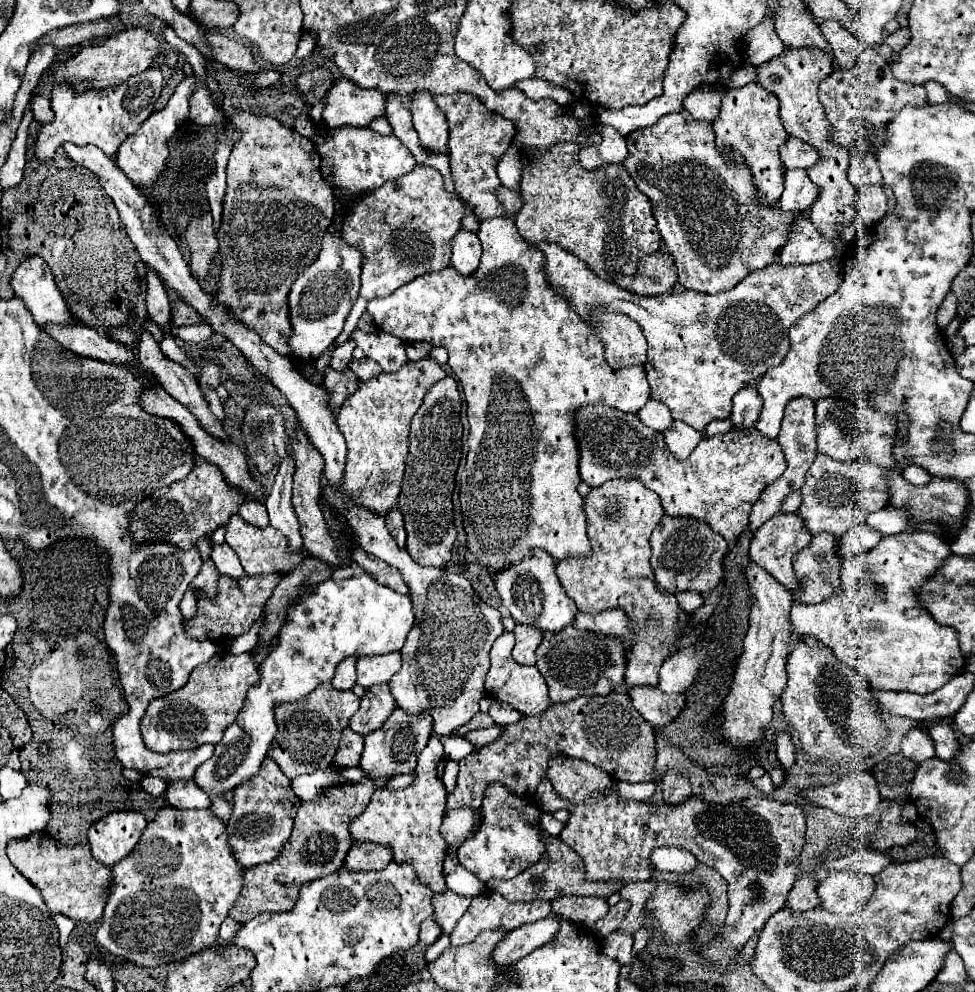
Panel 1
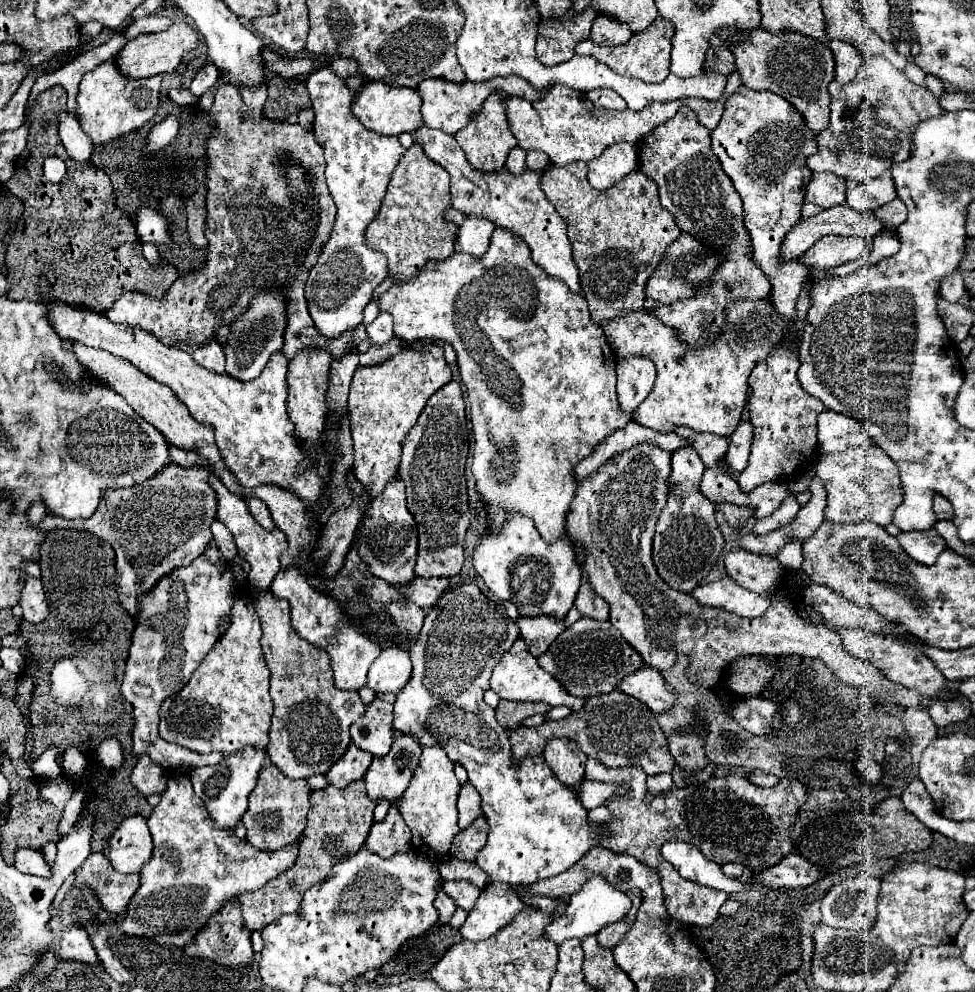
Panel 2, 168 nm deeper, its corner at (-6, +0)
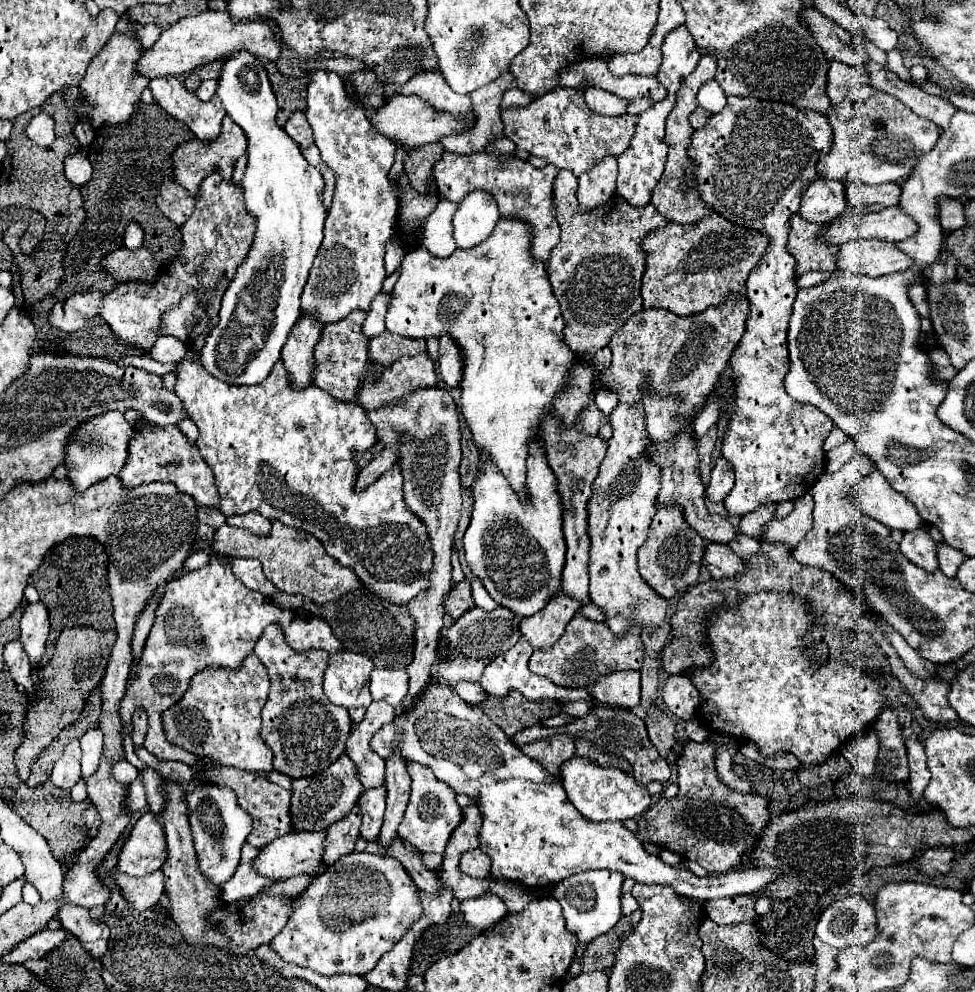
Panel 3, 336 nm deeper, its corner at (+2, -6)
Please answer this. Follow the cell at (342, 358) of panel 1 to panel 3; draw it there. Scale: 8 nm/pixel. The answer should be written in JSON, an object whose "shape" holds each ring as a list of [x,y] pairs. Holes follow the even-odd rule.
{"shape":[[[182,360],[178,364],[178,370],[176,370],[176,384],[174,384],[174,392],[178,394],[178,398],[182,398],[184,406],[186,406],[186,412],[190,414],[192,422],[198,426],[200,430],[200,438],[198,438],[198,448],[200,448],[200,454],[206,458],[208,466],[212,468],[214,472],[214,482],[216,482],[216,488],[218,488],[218,496],[220,496],[220,502],[218,502],[218,510],[222,510],[224,516],[234,516],[234,514],[246,514],[246,512],[260,512],[264,518],[268,520],[278,520],[286,526],[292,526],[296,530],[304,530],[304,532],[310,532],[312,536],[316,536],[324,550],[336,558],[342,566],[348,566],[356,572],[356,576],[362,580],[362,584],[374,592],[378,598],[382,600],[390,600],[390,602],[396,602],[396,604],[406,604],[410,602],[418,592],[424,592],[430,588],[430,580],[428,580],[428,574],[432,570],[432,558],[434,558],[434,552],[432,552],[432,542],[430,542],[430,536],[428,536],[428,530],[424,526],[424,522],[420,518],[416,518],[406,502],[404,502],[404,490],[402,490],[402,474],[400,474],[400,464],[396,462],[390,470],[386,470],[376,482],[372,482],[366,490],[356,490],[356,478],[358,478],[358,464],[354,460],[354,456],[358,454],[366,454],[370,450],[374,450],[376,442],[378,442],[378,436],[376,436],[376,428],[372,426],[372,422],[368,420],[366,412],[360,408],[360,406],[354,406],[354,404],[346,404],[346,402],[338,402],[334,400],[330,394],[326,394],[324,390],[318,390],[316,386],[308,386],[308,388],[302,388],[302,390],[292,390],[290,386],[290,380],[288,380],[288,372],[282,364],[282,360],[276,362],[274,370],[270,372],[270,376],[256,384],[256,386],[226,386],[226,382],[218,382],[212,374],[208,374],[198,362],[192,362],[192,360]]]}

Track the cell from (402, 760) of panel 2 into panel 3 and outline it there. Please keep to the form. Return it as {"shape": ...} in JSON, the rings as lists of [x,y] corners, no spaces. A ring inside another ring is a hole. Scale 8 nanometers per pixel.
{"shape":[[[386,788],[368,790],[360,796],[362,806],[362,826],[360,826],[360,838],[366,842],[376,842],[382,822],[384,822],[384,808],[386,808]]]}

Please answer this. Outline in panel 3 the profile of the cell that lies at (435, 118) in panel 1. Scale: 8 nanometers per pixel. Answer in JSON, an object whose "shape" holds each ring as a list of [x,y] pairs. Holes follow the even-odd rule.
{"shape":[[[422,70],[418,74],[414,74],[414,78],[410,78],[406,84],[396,84],[396,92],[410,96],[410,94],[418,94],[422,98],[426,98],[436,110],[446,110],[450,114],[458,114],[458,116],[466,116],[472,112],[472,102],[470,96],[460,96],[454,90],[450,90],[450,86],[446,84],[446,80],[442,78],[440,70]]]}

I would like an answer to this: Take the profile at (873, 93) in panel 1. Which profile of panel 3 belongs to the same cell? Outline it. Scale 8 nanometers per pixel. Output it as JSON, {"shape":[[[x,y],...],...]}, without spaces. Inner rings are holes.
{"shape":[[[872,86],[852,90],[842,104],[830,108],[828,120],[834,142],[832,150],[818,162],[818,174],[826,180],[858,180],[872,186],[902,182],[912,174],[918,158],[928,154],[938,140],[938,126],[934,122],[916,116],[908,106]]]}

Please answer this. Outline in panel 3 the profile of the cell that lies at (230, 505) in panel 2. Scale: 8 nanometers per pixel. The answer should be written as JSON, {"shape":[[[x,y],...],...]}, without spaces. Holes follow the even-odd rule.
{"shape":[[[138,424],[128,444],[126,466],[120,470],[122,488],[132,490],[140,484],[150,482],[172,482],[180,492],[190,494],[200,506],[216,506],[218,494],[212,478],[212,470],[206,460],[200,456],[200,450],[188,442],[178,426],[156,426],[156,424]]]}

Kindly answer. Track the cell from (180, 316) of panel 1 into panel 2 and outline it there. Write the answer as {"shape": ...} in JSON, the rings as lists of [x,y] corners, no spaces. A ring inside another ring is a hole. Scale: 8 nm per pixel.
{"shape":[[[232,84],[218,86],[212,114],[216,126],[208,144],[206,266],[200,272],[178,278],[162,300],[140,292],[124,292],[106,316],[118,324],[138,326],[154,334],[166,346],[204,346],[216,336],[220,326],[230,326],[232,320],[250,308],[254,294],[280,290],[286,298],[286,332],[278,354],[284,354],[286,360],[292,360],[306,348],[324,348],[332,358],[342,358],[348,350],[362,342],[370,342],[364,324],[346,332],[346,336],[338,336],[338,340],[322,340],[306,308],[304,282],[310,268],[316,264],[322,246],[330,238],[336,216],[336,206],[324,180],[324,154],[314,140],[312,130],[272,118],[254,120],[244,110],[240,92]],[[284,156],[290,156],[306,172],[306,178],[312,184],[310,198],[314,200],[314,210],[312,204],[306,200],[302,202],[302,198],[298,200],[298,196],[288,190],[288,178],[282,164]],[[306,238],[310,246],[304,252],[304,258],[298,258],[298,248],[302,248],[300,244],[302,240],[306,242]]]}

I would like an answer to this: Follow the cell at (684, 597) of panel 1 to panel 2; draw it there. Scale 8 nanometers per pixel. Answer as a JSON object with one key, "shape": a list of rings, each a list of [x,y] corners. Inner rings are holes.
{"shape":[[[728,576],[712,584],[700,584],[698,588],[694,588],[692,598],[702,606],[724,608],[738,616],[760,616],[770,606],[770,600],[766,596],[758,596],[738,586]]]}

